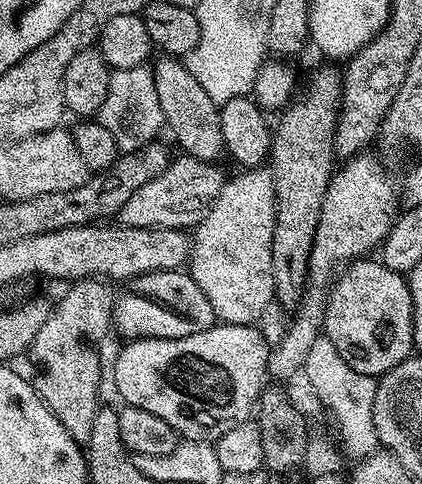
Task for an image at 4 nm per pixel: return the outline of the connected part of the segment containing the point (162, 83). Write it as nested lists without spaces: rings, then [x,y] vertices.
[[[163,56],[159,63],[154,63],[155,83],[157,84],[157,100],[161,100],[161,112],[165,119],[166,129],[171,129],[173,137],[188,158],[218,161],[224,157],[223,137],[221,136],[221,120],[219,106],[209,100],[205,88],[197,84],[193,72],[178,57]]]

